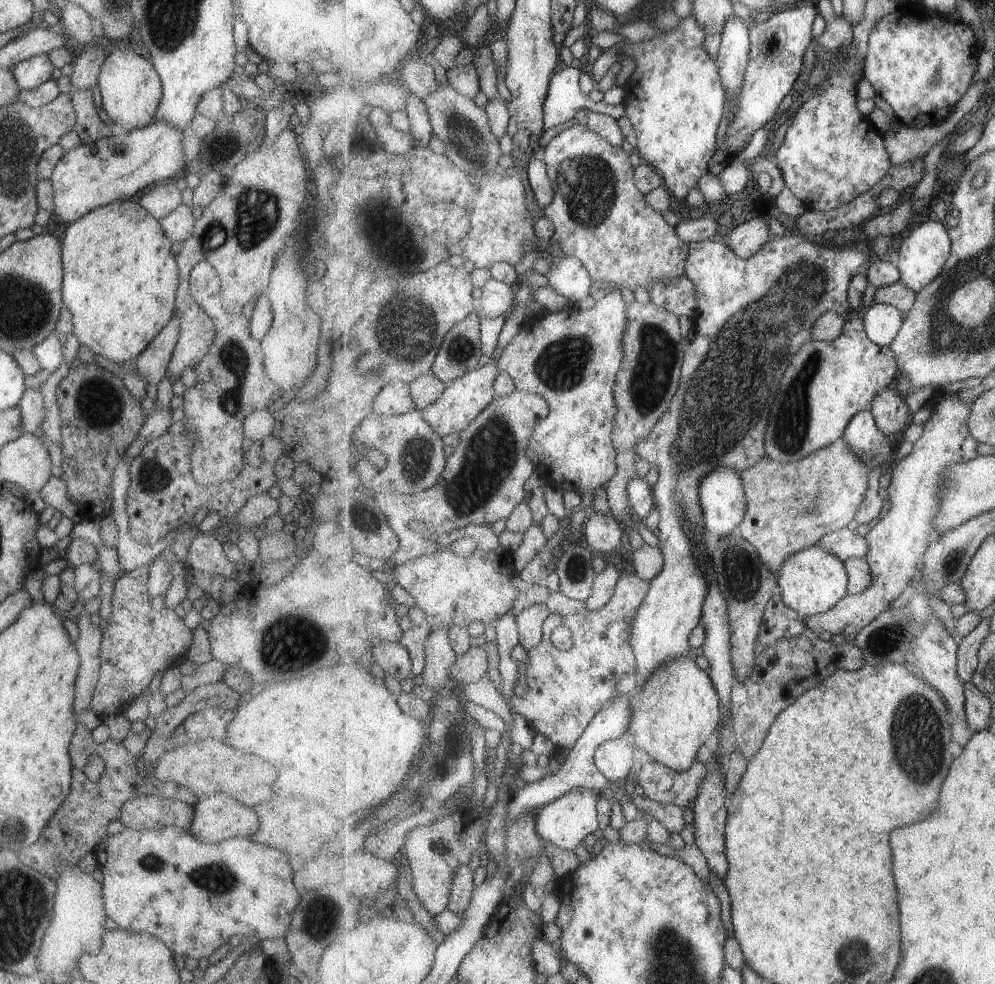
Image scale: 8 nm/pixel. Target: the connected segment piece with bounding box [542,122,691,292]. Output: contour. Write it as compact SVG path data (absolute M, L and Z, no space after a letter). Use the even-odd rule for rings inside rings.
M578 122L556 136L544 148L542 156L549 166L549 175L557 190L554 202L544 209L546 216L557 226L556 236L552 240L555 248L560 246L566 255L581 258L595 281L615 282L620 287L628 287L632 291L638 286L644 286L651 292L650 282L660 280L663 283L671 283L672 279L688 277L687 260L691 253L691 244L682 240L678 236L677 228L649 203L647 195L637 183L637 167L634 166L631 154L627 150L612 144L588 125Z

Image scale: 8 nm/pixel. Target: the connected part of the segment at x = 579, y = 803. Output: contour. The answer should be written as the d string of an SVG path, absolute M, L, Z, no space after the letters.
M581 788L571 790L540 810L538 832L547 843L554 843L566 850L576 850L590 834L601 828L599 803L600 795L595 791Z

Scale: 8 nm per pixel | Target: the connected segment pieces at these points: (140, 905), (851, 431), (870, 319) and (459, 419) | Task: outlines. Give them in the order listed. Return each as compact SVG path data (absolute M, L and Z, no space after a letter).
M125 827L122 832L107 834L95 848L94 854L99 862L98 867L104 875L103 899L105 902L106 914L118 924L118 926L128 932L146 932L150 936L164 940L164 944L170 948L176 956L188 956L188 958L209 958L209 956L223 944L228 943L229 938L234 934L242 934L244 937L251 935L259 937L260 940L274 940L275 938L285 938L288 932L290 921L293 917L294 909L301 899L298 890L292 881L292 868L288 864L288 856L284 860L285 852L254 844L252 840L246 838L234 838L234 840L224 840L220 844L202 844L196 840L187 830L180 827L166 827L163 829L144 829L137 831Z
M873 411L857 414L849 424L844 438L872 471L883 465L891 467L896 458L897 446L893 446L887 434L878 426Z
M873 302L864 319L870 338L876 344L887 347L891 346L902 330L906 314L893 304Z
M491 361L482 368L470 371L461 379L456 379L438 402L423 410L425 419L440 436L464 432L497 399L496 382L500 373L499 362Z

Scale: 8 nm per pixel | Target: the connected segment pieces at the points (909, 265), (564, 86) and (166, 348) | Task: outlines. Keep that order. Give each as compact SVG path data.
M928 220L916 226L914 230L906 236L899 252L900 260L898 266L903 272L905 283L918 292L924 291L929 284L932 284L945 271L946 263L953 255L953 240L950 227L947 222L936 222Z
M565 62L553 76L550 92L545 104L547 130L579 118L585 112L593 111L608 114L619 119L626 114L625 104L608 104L605 100L595 102L591 95L584 94L580 86L582 70Z
M174 315L137 356L136 368L147 384L165 380L178 339L179 319Z

